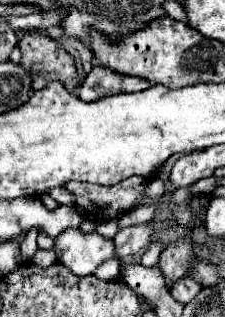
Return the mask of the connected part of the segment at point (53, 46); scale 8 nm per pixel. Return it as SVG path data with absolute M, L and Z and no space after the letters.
M27 31L19 41L19 49L23 53L21 63L33 69L37 77L33 89L43 89L51 81L61 81L69 93L77 91L75 61L59 41L39 31Z

